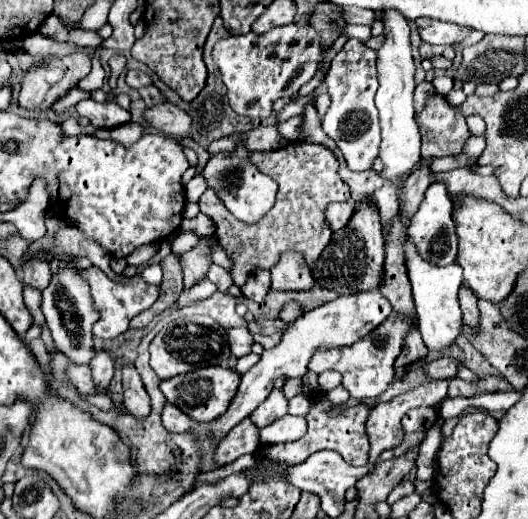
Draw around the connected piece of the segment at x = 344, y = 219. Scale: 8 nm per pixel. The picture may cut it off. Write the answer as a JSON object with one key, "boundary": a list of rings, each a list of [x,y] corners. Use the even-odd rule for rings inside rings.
{"boundary":[[[335,202],[335,204],[329,204],[329,208],[325,210],[325,216],[327,216],[327,222],[331,224],[333,230],[341,230],[347,226],[347,222],[351,220],[355,212],[355,206],[349,204],[349,202]]]}

